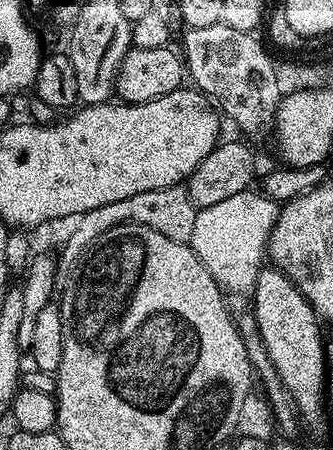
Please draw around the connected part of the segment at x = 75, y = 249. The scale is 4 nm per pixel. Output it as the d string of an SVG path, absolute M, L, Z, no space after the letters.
M185 185L167 186L151 192L140 192L125 200L114 201L113 204L102 205L83 214L84 219L70 239L60 248L56 261L56 279L65 281L72 274L73 267L83 258L85 251L112 227L123 223L138 223L144 227L154 228L162 235L179 243L189 243L194 227L197 207L189 198Z

